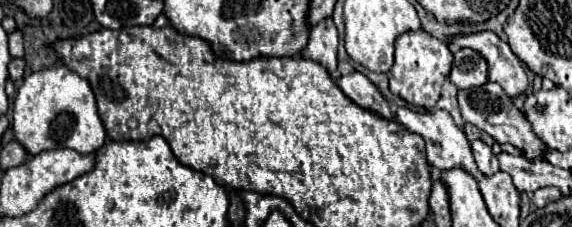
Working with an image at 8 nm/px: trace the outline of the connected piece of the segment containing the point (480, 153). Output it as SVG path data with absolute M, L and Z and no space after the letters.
M472 141L472 153L474 153L474 159L476 159L476 165L482 173L486 175L492 175L500 169L498 161L496 161L496 155L492 153L492 147L486 145L484 141Z

